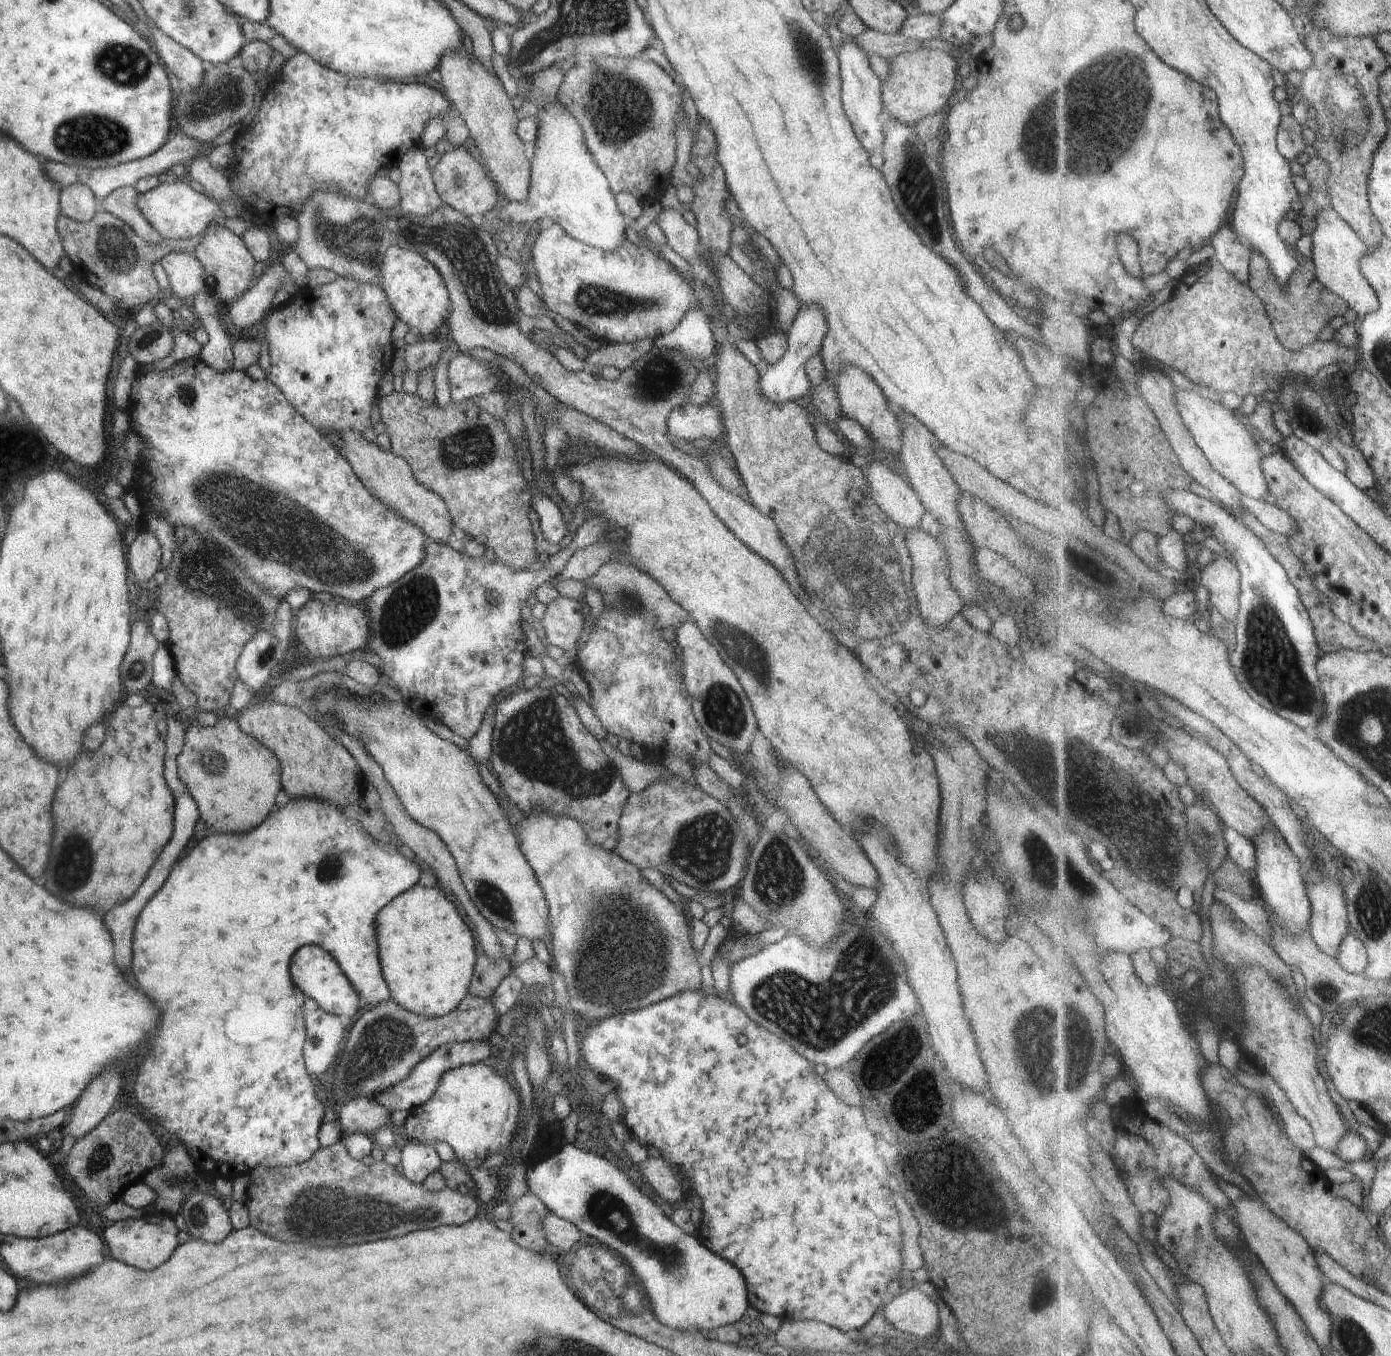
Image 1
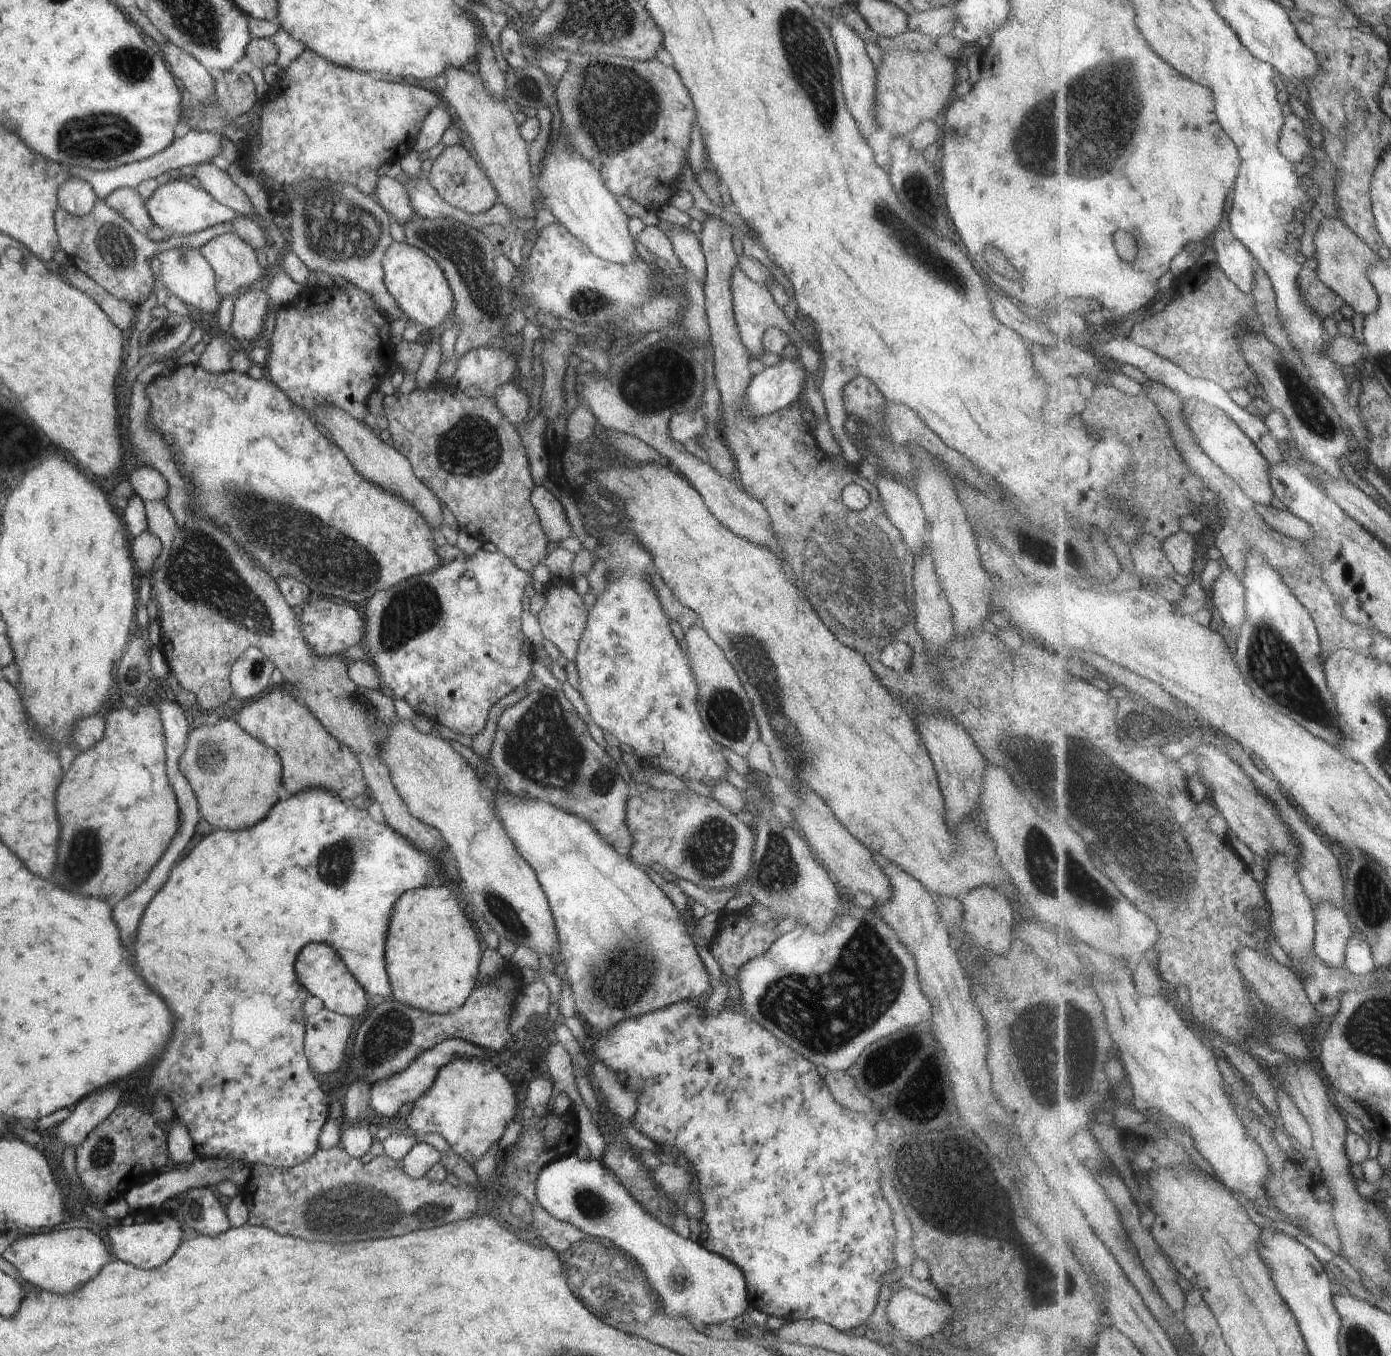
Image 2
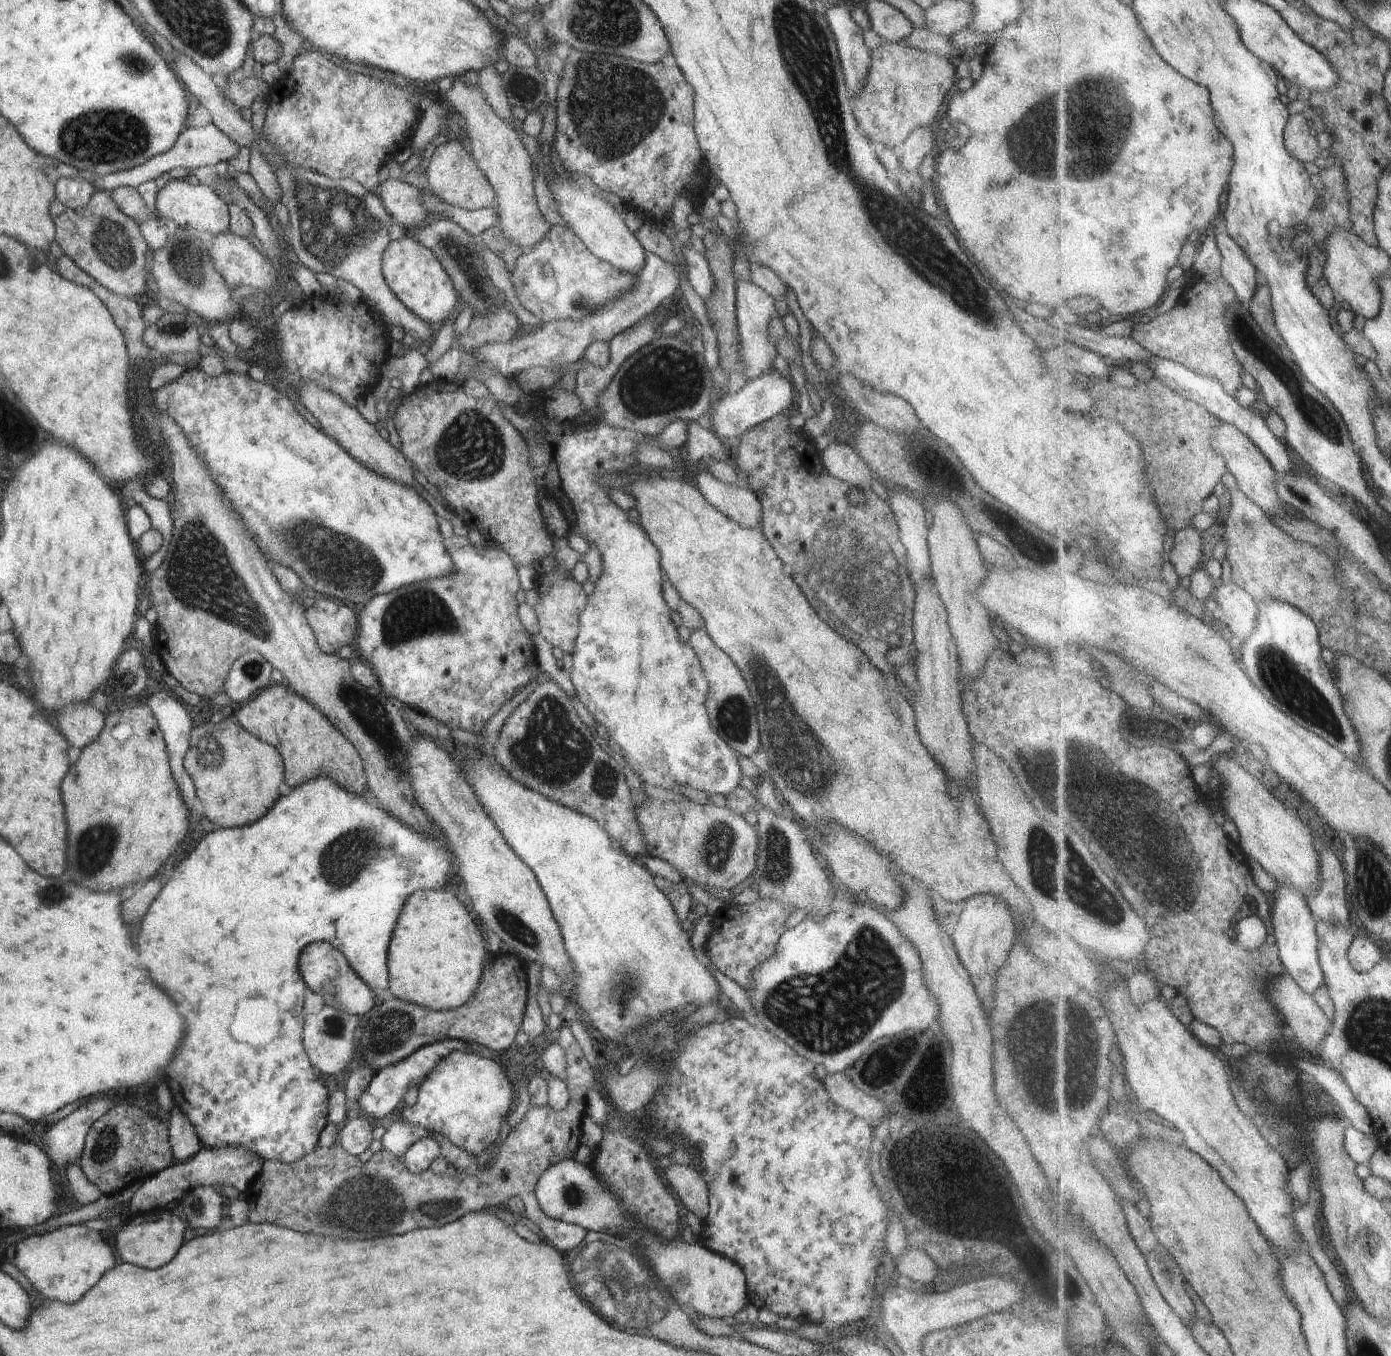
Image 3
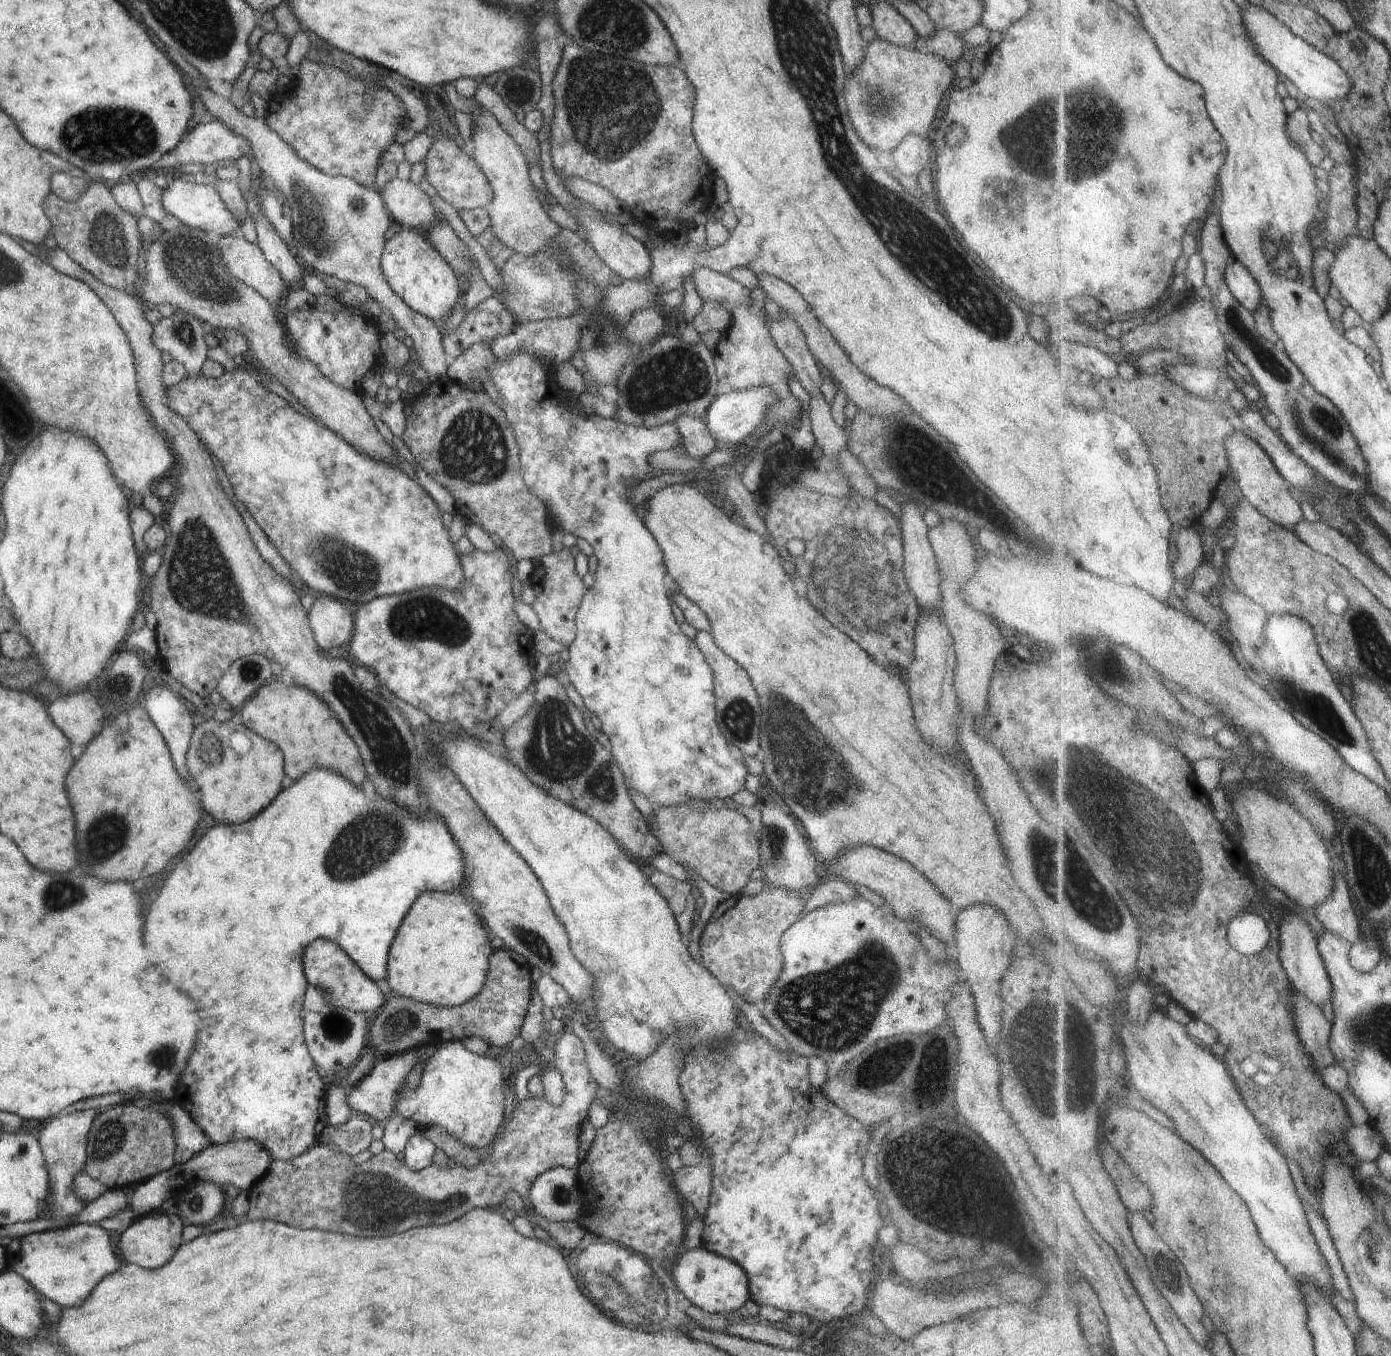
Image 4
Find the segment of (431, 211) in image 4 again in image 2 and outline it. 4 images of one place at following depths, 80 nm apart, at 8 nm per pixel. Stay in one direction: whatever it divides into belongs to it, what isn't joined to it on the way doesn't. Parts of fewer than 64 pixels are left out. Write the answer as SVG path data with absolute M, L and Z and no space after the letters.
M379 177L374 198L400 224L416 217L412 210L409 196L404 185L390 177Z

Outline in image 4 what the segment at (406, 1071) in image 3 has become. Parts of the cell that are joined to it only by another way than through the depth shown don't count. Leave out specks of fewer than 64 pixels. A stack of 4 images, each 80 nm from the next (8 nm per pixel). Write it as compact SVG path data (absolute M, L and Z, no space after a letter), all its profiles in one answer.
M438 1045L424 1046L418 1051L400 1053L399 1055L386 1057L376 1062L370 1074L360 1084L354 1088L348 1088L346 1092L348 1095L347 1104L355 1114L367 1116L372 1121L380 1120L382 1122L384 1118L392 1116L399 1093L403 1090L406 1082L406 1076L412 1072L412 1069L418 1062L426 1064L438 1048Z

